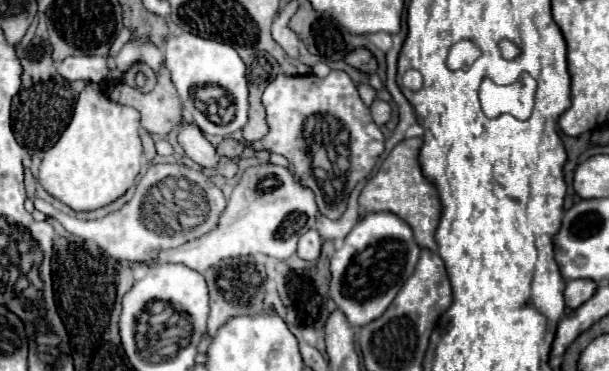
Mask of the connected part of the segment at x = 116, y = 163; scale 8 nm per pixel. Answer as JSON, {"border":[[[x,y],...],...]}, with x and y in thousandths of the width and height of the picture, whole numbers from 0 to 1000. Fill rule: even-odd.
{"border":[[[144,226],[128,259],[122,313],[99,377],[72,415],[66,496],[118,566],[158,566],[197,534],[233,447],[230,307],[171,259],[161,226]]]}

